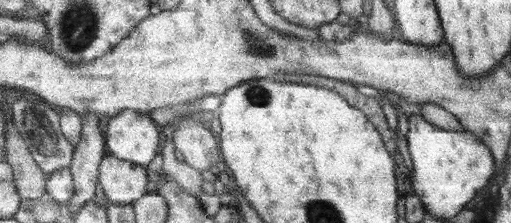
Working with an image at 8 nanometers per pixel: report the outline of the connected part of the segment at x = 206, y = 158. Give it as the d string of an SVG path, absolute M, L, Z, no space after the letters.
M180 121L172 139L183 160L198 171L210 170L223 156L220 140L216 140L208 125L200 121Z

